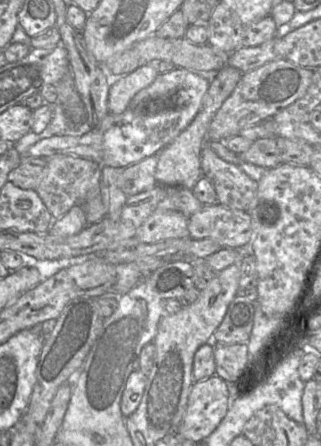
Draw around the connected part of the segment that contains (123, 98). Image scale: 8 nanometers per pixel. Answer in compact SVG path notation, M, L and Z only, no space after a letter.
M150 64L143 65L122 78L117 79L109 88L109 113L121 114L131 99L142 89L149 86L159 71Z

